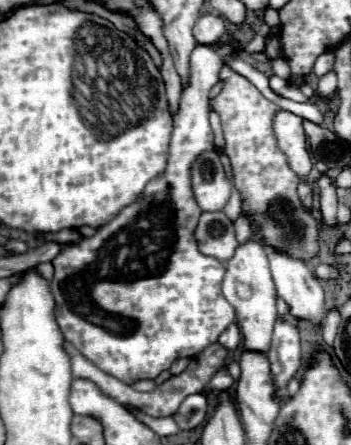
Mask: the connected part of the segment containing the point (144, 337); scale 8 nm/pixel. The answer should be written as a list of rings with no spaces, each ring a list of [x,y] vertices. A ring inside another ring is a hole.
[[[197,45],[197,47],[193,49],[193,53],[191,53],[191,81],[189,81],[189,85],[187,85],[187,87],[183,89],[183,93],[181,93],[179,111],[173,115],[173,135],[171,135],[169,161],[167,161],[165,173],[159,175],[157,179],[153,179],[153,181],[145,187],[145,193],[143,193],[133,205],[125,207],[115,219],[111,219],[107,225],[99,227],[97,233],[95,233],[93,237],[85,237],[85,239],[83,239],[81,243],[77,243],[77,245],[67,245],[67,251],[63,251],[63,255],[57,255],[57,257],[51,261],[51,263],[53,263],[53,269],[55,269],[55,275],[53,275],[51,283],[49,283],[49,287],[51,287],[51,293],[53,293],[53,297],[55,297],[55,315],[57,315],[57,325],[59,325],[59,329],[63,331],[63,337],[65,337],[69,343],[73,343],[73,345],[75,345],[89,361],[93,361],[101,371],[105,371],[105,373],[109,373],[109,375],[113,375],[113,377],[117,377],[117,379],[121,379],[121,381],[125,381],[125,383],[135,383],[135,381],[139,381],[139,379],[155,379],[161,371],[169,369],[171,363],[173,363],[175,359],[179,359],[179,357],[195,357],[199,351],[203,351],[205,347],[209,347],[211,343],[215,343],[217,337],[219,337],[231,323],[235,323],[235,309],[227,303],[227,299],[225,299],[223,293],[221,293],[221,283],[223,283],[223,275],[225,275],[225,265],[223,265],[221,261],[213,259],[213,257],[201,255],[199,249],[197,249],[197,241],[195,241],[193,231],[195,231],[195,225],[197,225],[197,221],[199,221],[201,209],[199,209],[199,205],[195,203],[195,197],[193,197],[193,191],[191,191],[191,163],[193,163],[203,151],[213,151],[213,149],[215,149],[215,143],[213,143],[213,129],[211,129],[211,125],[209,125],[209,109],[211,109],[211,107],[209,107],[209,91],[211,91],[211,87],[219,81],[219,71],[221,71],[225,65],[231,67],[235,73],[243,75],[247,81],[251,81],[269,101],[277,103],[283,111],[291,111],[293,115],[299,115],[301,119],[307,119],[307,121],[311,121],[311,123],[315,123],[315,125],[321,125],[321,123],[323,123],[323,115],[321,115],[321,111],[317,109],[315,103],[295,103],[295,101],[291,101],[291,99],[285,99],[285,97],[275,95],[275,93],[269,89],[269,83],[267,83],[267,79],[269,79],[269,75],[271,75],[271,63],[269,63],[269,61],[267,61],[267,63],[257,63],[257,65],[253,65],[253,63],[241,59],[241,57],[223,59],[223,57],[217,55],[217,51],[215,51],[213,47],[209,47],[209,45]],[[139,219],[151,221],[151,229],[149,229],[149,231],[135,229],[135,223],[137,223]],[[145,243],[147,243],[147,245],[165,243],[165,251],[145,251],[145,249],[147,249]]]

